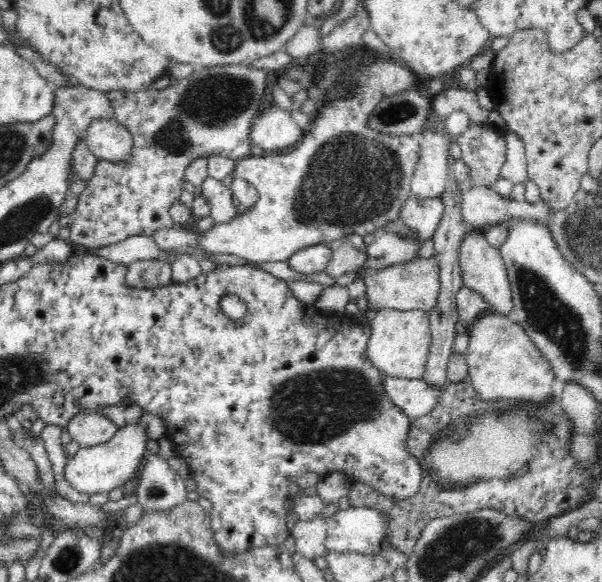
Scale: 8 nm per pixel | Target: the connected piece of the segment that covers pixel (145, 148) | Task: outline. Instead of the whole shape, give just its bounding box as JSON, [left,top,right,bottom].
[58,64,269,251]

